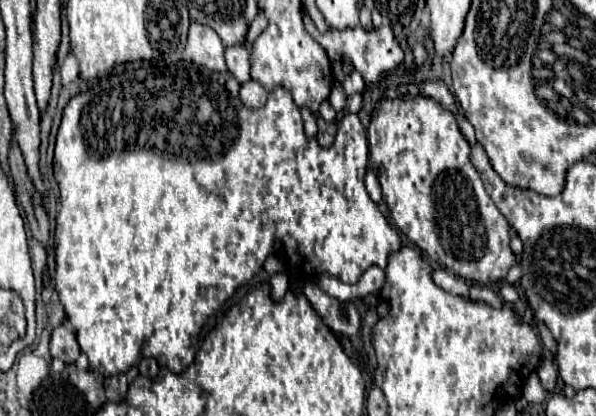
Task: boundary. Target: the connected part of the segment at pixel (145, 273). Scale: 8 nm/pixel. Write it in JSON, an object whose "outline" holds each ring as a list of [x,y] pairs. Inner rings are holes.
{"outline":[[[155,66],[155,68],[129,68],[121,76],[109,76],[99,86],[81,92],[69,100],[63,110],[61,126],[57,132],[55,142],[55,156],[53,156],[53,174],[59,184],[59,204],[61,210],[57,214],[57,230],[55,230],[55,288],[59,298],[63,298],[63,308],[67,320],[75,328],[75,336],[79,348],[89,358],[89,366],[103,376],[127,372],[127,368],[135,366],[141,356],[153,356],[161,366],[167,366],[173,372],[185,372],[191,362],[195,360],[199,348],[199,330],[207,322],[211,314],[215,314],[223,302],[241,286],[247,284],[255,272],[263,266],[269,254],[273,254],[273,242],[279,238],[285,244],[285,254],[289,256],[289,264],[293,268],[301,268],[305,276],[317,276],[319,272],[329,272],[337,276],[345,284],[357,284],[363,272],[369,266],[385,268],[387,252],[395,252],[401,248],[401,238],[397,230],[389,226],[389,222],[379,212],[377,204],[369,198],[365,190],[365,168],[367,168],[367,154],[369,144],[365,136],[365,128],[361,126],[359,134],[359,118],[351,114],[351,128],[349,132],[339,132],[335,144],[331,148],[321,148],[317,140],[307,140],[303,132],[303,120],[299,114],[297,104],[293,102],[291,94],[285,88],[275,88],[265,106],[261,110],[247,110],[239,98],[233,98],[221,84],[205,80],[205,74],[199,76],[201,68],[183,68],[183,66]],[[179,124],[185,124],[187,132],[183,142],[169,144],[169,150],[159,148],[159,132],[167,128],[167,136],[175,132],[179,136]]]}

